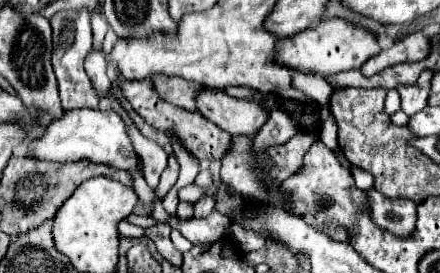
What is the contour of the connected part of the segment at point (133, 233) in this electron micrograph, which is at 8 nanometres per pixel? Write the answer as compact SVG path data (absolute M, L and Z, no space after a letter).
M123 221L123 223L119 223L119 235L121 237L143 237L143 229Z

